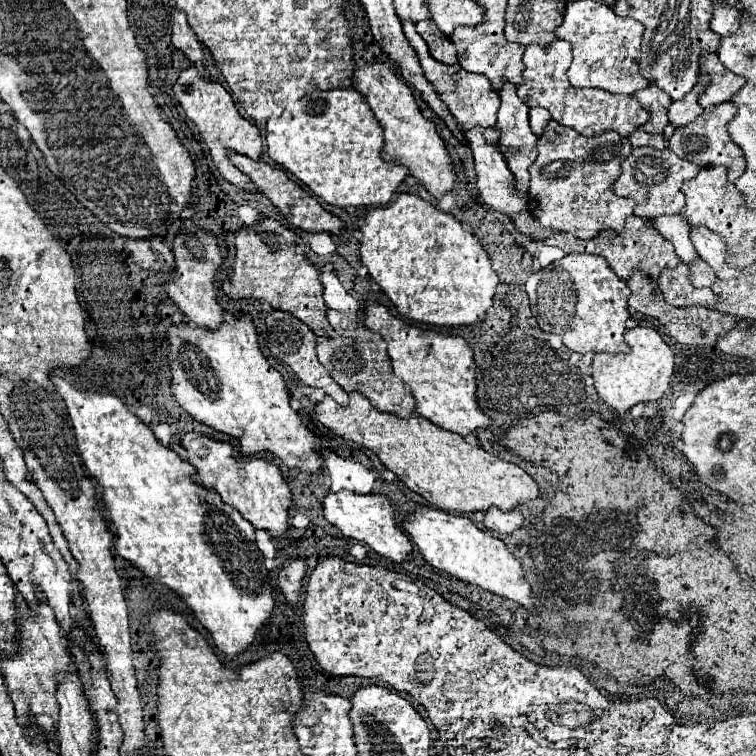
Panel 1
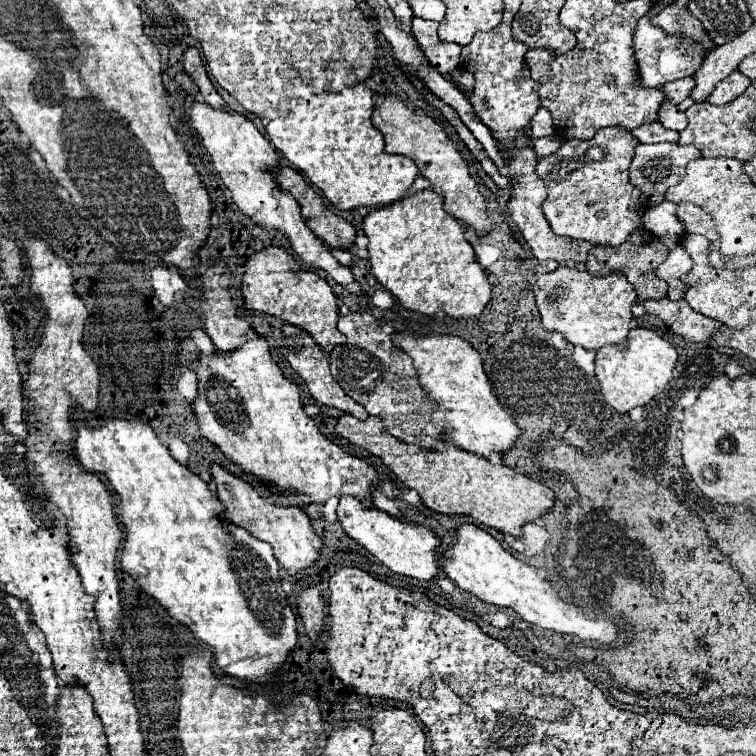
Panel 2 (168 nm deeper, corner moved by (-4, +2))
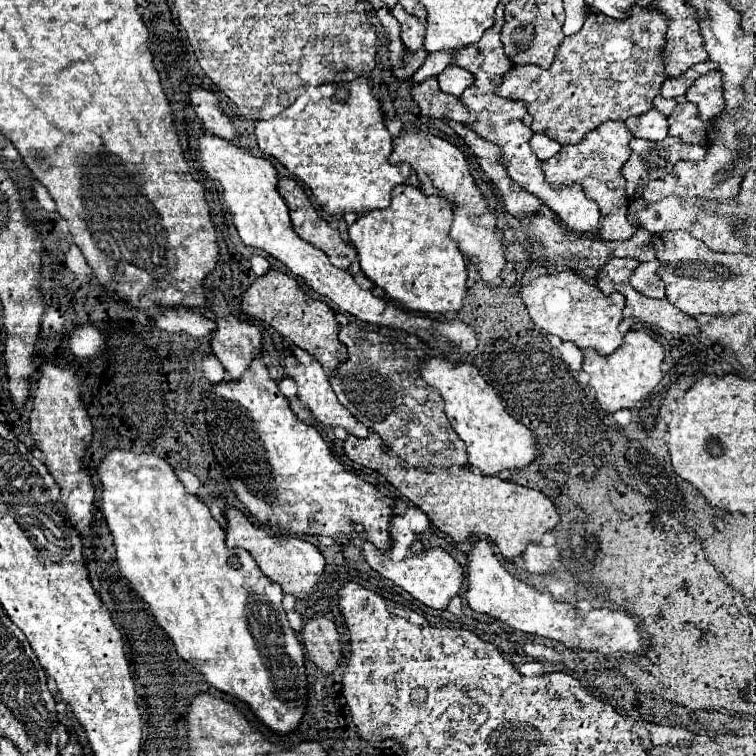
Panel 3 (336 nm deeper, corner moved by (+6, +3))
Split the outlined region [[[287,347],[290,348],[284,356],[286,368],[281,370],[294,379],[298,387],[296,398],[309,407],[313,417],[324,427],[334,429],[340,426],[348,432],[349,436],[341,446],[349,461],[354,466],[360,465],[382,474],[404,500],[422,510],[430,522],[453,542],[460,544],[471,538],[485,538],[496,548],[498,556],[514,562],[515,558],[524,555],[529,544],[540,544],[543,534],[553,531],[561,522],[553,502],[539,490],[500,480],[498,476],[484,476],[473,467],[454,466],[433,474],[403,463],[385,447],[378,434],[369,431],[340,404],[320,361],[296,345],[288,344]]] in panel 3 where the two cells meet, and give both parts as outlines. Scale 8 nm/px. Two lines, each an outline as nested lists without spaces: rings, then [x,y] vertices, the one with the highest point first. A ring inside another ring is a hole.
[[[288,344],[288,350],[286,350],[286,356],[284,356],[284,360],[286,360],[286,368],[281,368],[282,372],[285,372],[290,376],[289,378],[294,379],[297,385],[297,397],[306,404],[313,417],[320,421],[324,427],[329,427],[331,429],[340,426],[348,432],[348,435],[356,436],[359,439],[369,438],[369,428],[361,424],[359,420],[356,420],[355,416],[346,409],[345,406],[340,404],[338,398],[330,385],[328,373],[325,371],[322,365],[320,365],[320,361],[318,359],[313,358],[309,352],[306,350],[301,350],[301,348],[296,347],[296,345]]]
[[[369,431],[369,438],[365,439],[349,435],[341,446],[346,457],[354,466],[360,465],[364,469],[382,474],[404,500],[422,510],[430,522],[455,543],[460,544],[471,538],[485,538],[496,548],[498,556],[514,562],[515,558],[524,555],[529,544],[540,544],[543,534],[553,531],[561,522],[553,502],[539,490],[533,490],[511,481],[500,480],[498,476],[484,476],[473,467],[454,466],[437,474],[425,472],[422,468],[413,468],[413,466],[403,463],[398,457],[394,457],[390,448],[383,444],[382,438],[372,431]]]

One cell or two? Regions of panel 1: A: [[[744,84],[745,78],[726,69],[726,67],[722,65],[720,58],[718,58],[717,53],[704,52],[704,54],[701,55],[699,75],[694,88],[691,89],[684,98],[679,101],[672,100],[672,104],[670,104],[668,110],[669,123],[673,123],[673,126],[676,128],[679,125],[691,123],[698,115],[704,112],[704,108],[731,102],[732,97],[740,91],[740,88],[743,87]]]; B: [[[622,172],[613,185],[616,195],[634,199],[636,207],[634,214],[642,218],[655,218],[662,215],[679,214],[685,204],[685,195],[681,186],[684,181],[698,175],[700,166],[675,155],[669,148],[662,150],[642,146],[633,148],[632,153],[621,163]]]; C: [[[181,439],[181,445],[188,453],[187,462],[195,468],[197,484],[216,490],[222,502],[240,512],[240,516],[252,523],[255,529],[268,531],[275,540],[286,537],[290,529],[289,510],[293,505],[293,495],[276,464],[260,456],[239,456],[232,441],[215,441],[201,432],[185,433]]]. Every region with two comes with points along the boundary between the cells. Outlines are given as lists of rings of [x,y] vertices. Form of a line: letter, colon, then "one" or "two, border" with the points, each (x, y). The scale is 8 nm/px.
A: two, border (699, 72), (706, 74), (709, 78), (708, 86), (698, 98), (698, 102), (703, 108)
B: one
C: one

